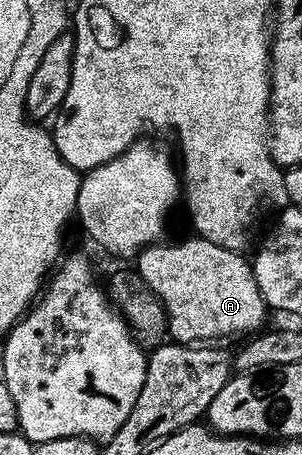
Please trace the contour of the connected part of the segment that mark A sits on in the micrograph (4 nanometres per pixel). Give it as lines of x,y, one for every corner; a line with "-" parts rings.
206,238
176,244
148,244
138,253
137,271
167,311
167,331
176,344
219,342
222,336
255,334
264,327
269,309
259,293
250,263

